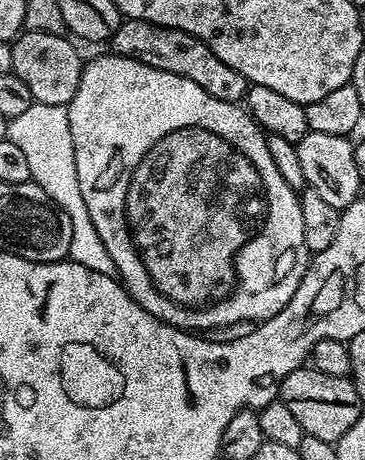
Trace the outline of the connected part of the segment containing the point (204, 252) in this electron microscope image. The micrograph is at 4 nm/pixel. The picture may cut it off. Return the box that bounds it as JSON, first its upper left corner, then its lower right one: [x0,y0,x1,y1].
[68,56,312,331]

